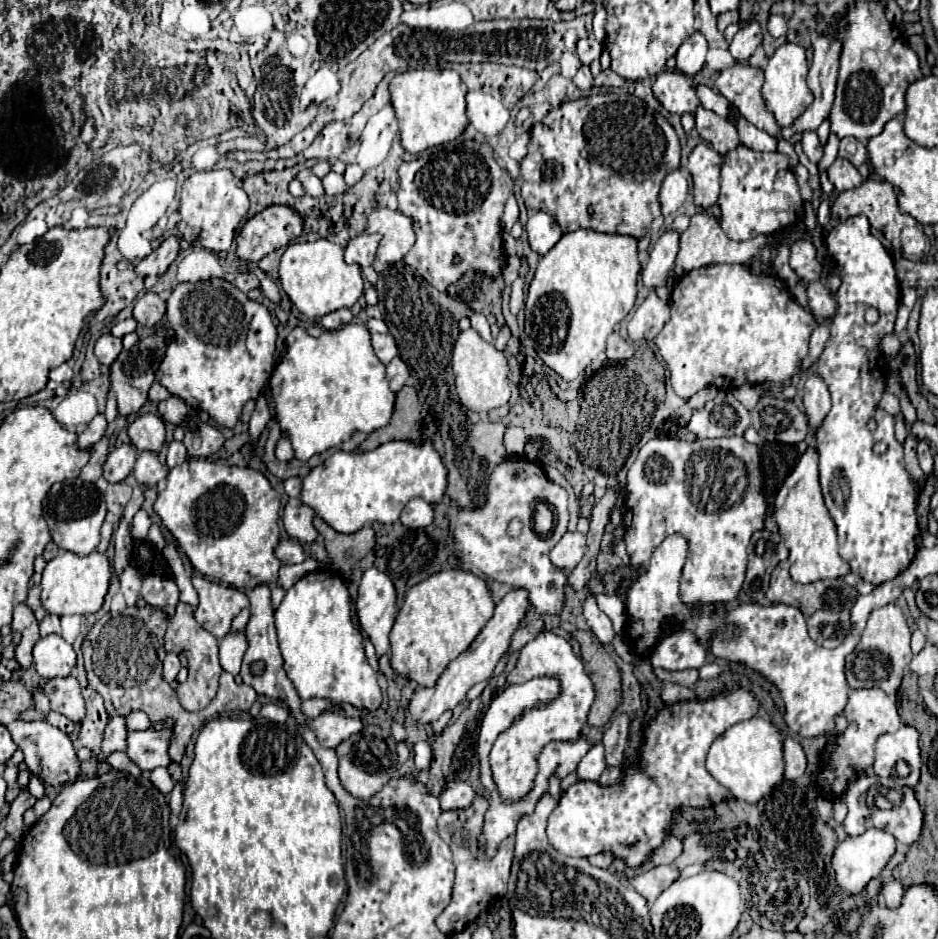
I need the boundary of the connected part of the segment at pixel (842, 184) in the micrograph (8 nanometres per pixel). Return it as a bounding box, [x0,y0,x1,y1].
[829,157,865,191]

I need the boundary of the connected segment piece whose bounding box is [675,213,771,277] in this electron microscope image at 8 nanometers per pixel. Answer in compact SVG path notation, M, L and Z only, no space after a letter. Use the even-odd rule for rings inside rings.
M695 213L689 221L689 227L681 233L681 247L675 259L675 273L679 277L683 277L685 273L697 269L697 267L705 267L711 263L747 263L749 259L753 259L755 255L761 253L763 247L771 245L771 239L767 235L759 235L753 237L749 241L731 241L723 229L719 227L717 219L713 215L707 213Z

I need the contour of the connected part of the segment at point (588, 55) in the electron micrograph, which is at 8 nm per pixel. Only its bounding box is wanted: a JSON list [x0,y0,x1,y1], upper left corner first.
[577,35,603,65]

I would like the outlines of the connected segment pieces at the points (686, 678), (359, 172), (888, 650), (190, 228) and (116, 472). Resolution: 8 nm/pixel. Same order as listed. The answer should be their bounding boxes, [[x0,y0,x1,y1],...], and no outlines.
[[653,669,699,691],[343,163,363,185],[845,603,913,697],[177,169,249,251],[103,445,137,483]]

